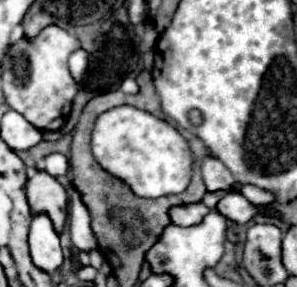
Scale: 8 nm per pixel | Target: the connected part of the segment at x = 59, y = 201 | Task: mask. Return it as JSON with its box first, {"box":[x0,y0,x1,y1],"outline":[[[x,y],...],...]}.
{"box":[26,170,68,232],"outline":[[[38,170],[26,182],[26,196],[28,196],[30,210],[34,214],[46,212],[50,216],[50,220],[54,222],[54,228],[58,232],[62,232],[62,226],[68,216],[68,212],[66,212],[68,194],[66,194],[64,186],[48,172]]]}

